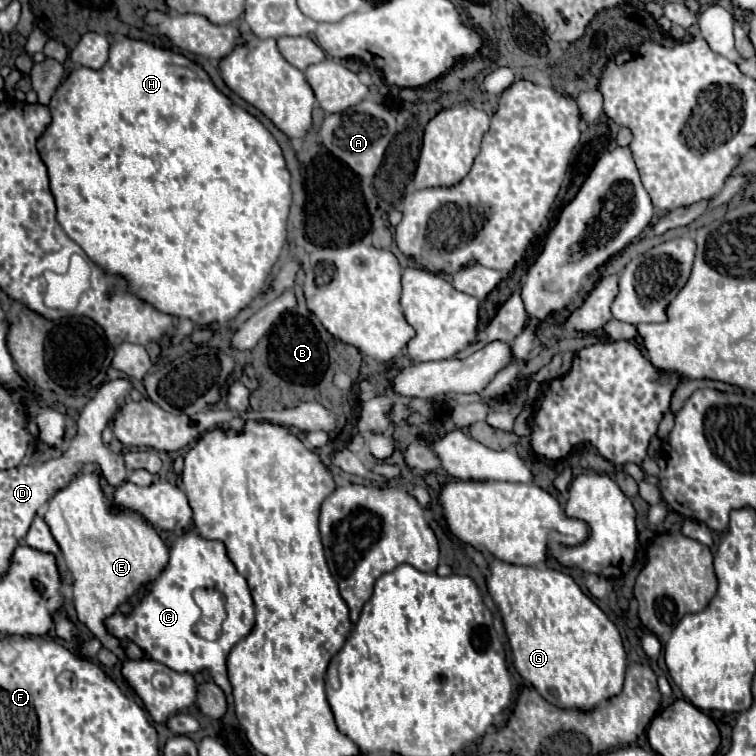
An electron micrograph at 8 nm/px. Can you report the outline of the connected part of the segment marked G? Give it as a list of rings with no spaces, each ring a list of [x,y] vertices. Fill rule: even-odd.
[[[492,559],[492,575],[488,577],[488,591],[498,605],[504,629],[512,647],[514,667],[536,691],[558,709],[580,709],[592,711],[602,701],[616,697],[624,687],[626,673],[626,651],[616,625],[604,615],[604,611],[586,597],[574,579],[566,573],[548,567],[522,567]]]

